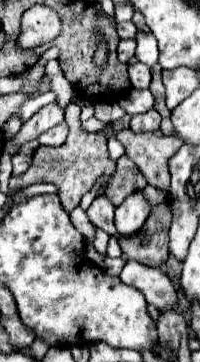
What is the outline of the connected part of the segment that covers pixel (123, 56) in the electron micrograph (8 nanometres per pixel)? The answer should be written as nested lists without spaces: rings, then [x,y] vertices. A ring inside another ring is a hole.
[[[121,40],[121,42],[119,42],[119,48],[117,48],[119,60],[121,60],[121,62],[131,60],[131,58],[135,56],[135,46],[137,46],[135,40]]]

